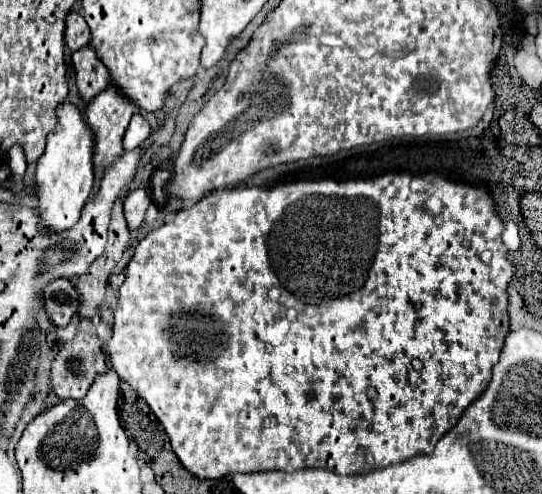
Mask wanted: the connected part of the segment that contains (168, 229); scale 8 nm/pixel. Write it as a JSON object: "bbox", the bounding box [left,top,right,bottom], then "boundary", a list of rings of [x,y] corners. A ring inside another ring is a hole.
{"bbox":[105,171,513,478],"boundary":[[[387,171],[384,174],[366,179],[331,180],[331,178],[323,178],[323,180],[289,182],[289,184],[279,184],[279,186],[273,186],[273,188],[237,186],[237,188],[215,190],[209,196],[195,202],[191,208],[179,210],[175,214],[175,218],[171,218],[165,224],[161,224],[159,228],[151,230],[137,244],[135,254],[133,254],[131,262],[127,264],[125,282],[121,284],[121,296],[119,296],[119,304],[117,304],[117,310],[115,310],[113,336],[111,336],[111,340],[107,342],[105,348],[107,348],[109,360],[111,360],[111,366],[115,368],[115,372],[121,376],[121,380],[125,380],[149,404],[149,408],[155,412],[155,416],[163,424],[163,428],[165,428],[165,432],[171,440],[173,452],[177,454],[181,464],[191,474],[195,474],[197,478],[221,478],[221,476],[235,474],[235,472],[261,472],[261,470],[295,472],[295,470],[301,470],[301,468],[327,468],[327,470],[333,470],[337,474],[359,474],[359,472],[365,470],[365,466],[355,458],[355,450],[359,446],[363,446],[365,450],[371,452],[371,456],[375,458],[375,468],[385,468],[389,464],[405,462],[405,460],[409,460],[413,456],[419,456],[419,454],[431,454],[435,444],[439,442],[439,438],[457,424],[463,410],[487,388],[487,384],[491,380],[491,368],[497,362],[499,352],[503,348],[503,340],[509,332],[507,286],[509,286],[509,280],[513,276],[513,270],[511,270],[511,262],[507,258],[507,246],[501,240],[503,230],[505,230],[505,224],[499,218],[499,214],[495,212],[491,196],[483,188],[475,188],[475,186],[465,182],[441,180],[439,174],[433,174],[433,172],[413,174],[413,172]],[[223,232],[227,234],[227,238],[203,238],[203,236],[211,236],[211,234],[219,236]],[[359,324],[365,328],[365,334],[359,334],[355,330]]]}

